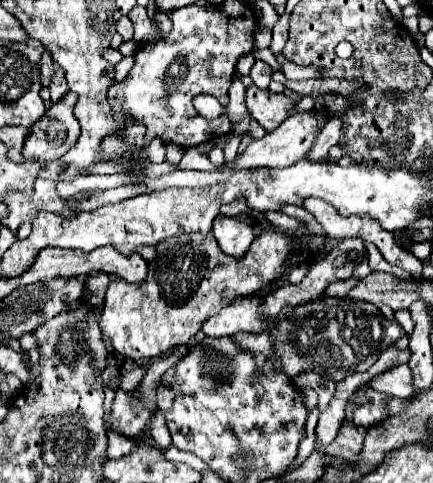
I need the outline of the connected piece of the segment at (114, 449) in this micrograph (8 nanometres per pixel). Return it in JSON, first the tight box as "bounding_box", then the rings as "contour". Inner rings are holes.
{"bounding_box":[107,432,135,458],"contour":[[[107,432],[109,436],[109,446],[107,446],[107,458],[119,458],[125,456],[125,452],[133,450],[135,440],[125,438],[125,436],[117,436],[115,432]]]}

